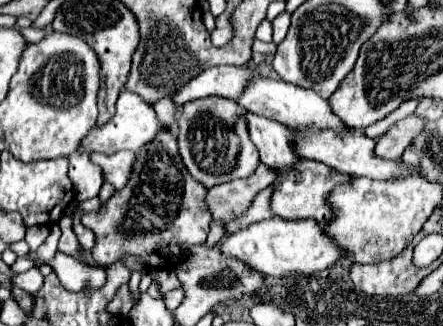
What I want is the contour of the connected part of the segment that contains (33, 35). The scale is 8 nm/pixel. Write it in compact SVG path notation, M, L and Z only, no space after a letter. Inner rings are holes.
M51 24L43 29L35 28L32 25L27 28L20 28L20 33L22 33L22 36L28 43L37 43L41 41L47 35L48 31L49 33L53 31Z

